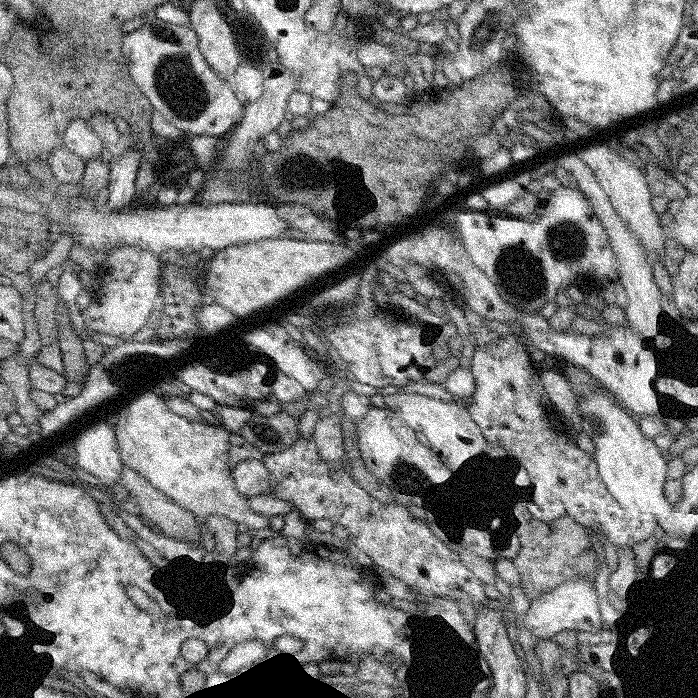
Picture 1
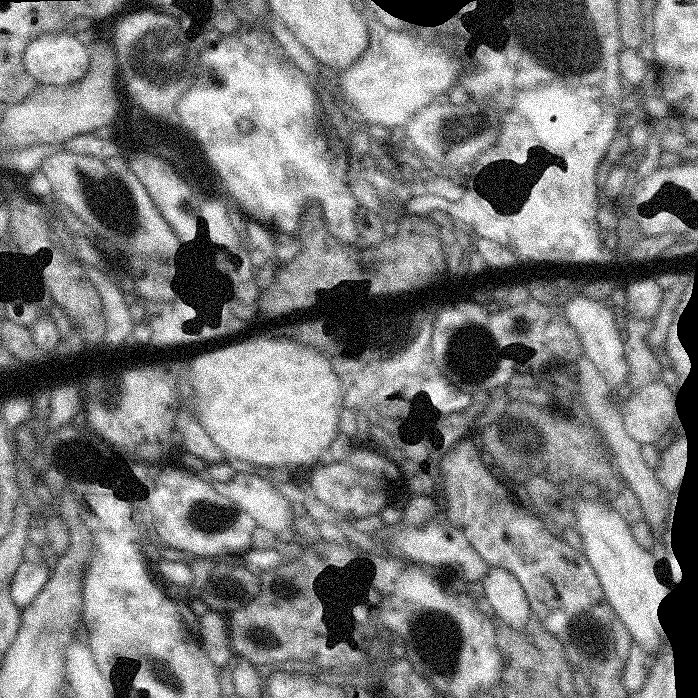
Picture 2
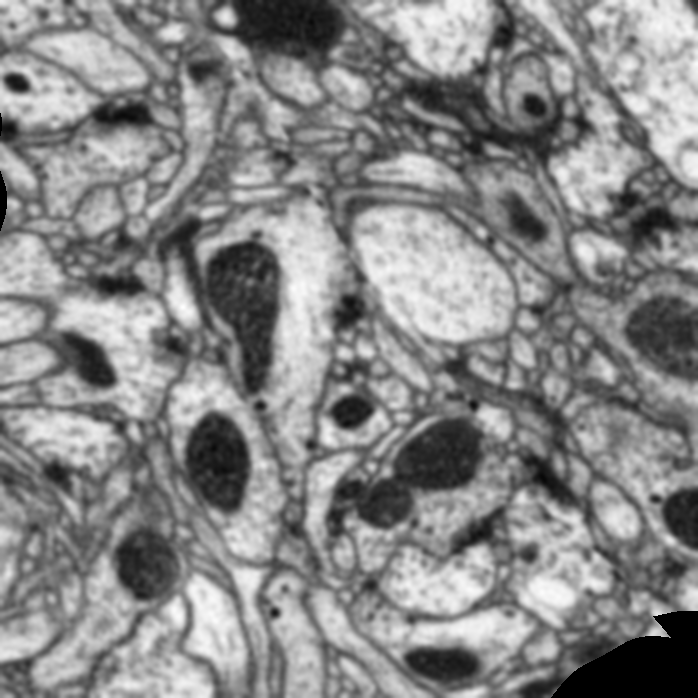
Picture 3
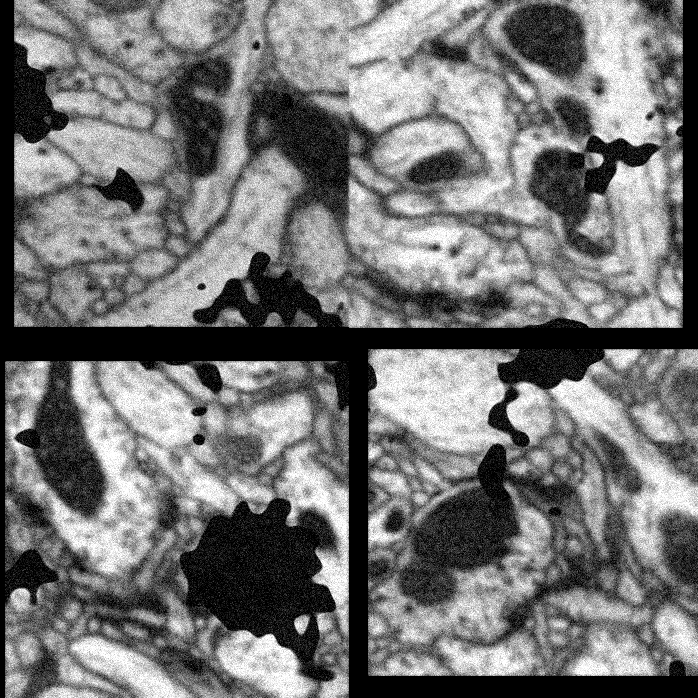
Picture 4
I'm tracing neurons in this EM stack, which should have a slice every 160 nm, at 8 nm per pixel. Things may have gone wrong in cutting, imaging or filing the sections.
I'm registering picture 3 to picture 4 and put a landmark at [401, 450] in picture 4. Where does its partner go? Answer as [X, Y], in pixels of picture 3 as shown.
[401, 358]

